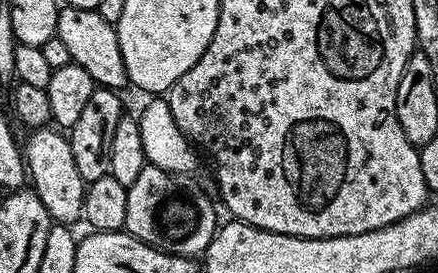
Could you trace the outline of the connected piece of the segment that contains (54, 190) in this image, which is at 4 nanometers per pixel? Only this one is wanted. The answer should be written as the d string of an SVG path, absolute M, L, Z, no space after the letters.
M35 129L31 140L25 143L25 167L29 172L30 186L41 197L41 205L56 223L75 225L83 219L83 192L85 184L73 161L71 140L59 129Z

